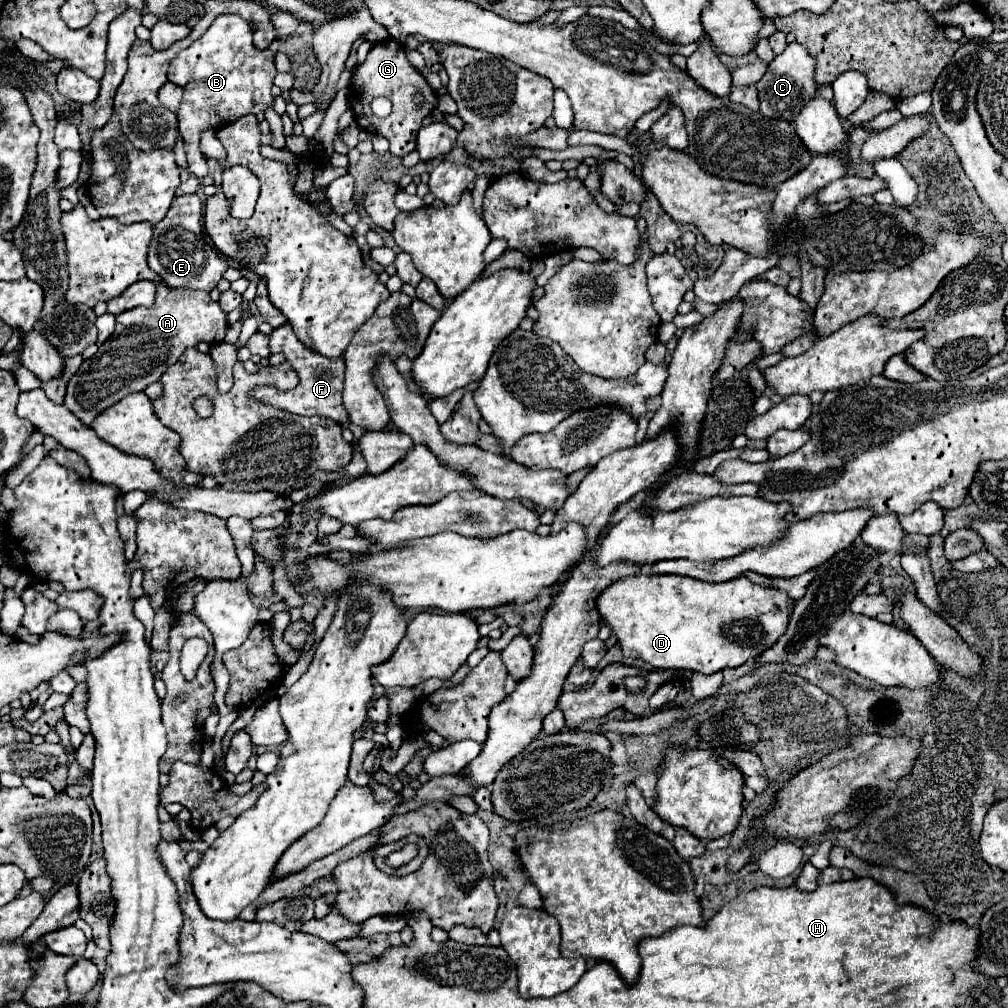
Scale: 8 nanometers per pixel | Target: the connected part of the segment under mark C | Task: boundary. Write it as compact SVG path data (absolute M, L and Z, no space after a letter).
M796 42L788 44L782 54L778 54L766 74L758 80L758 100L760 100L760 112L766 118L778 118L792 122L802 106L816 94L816 82L814 82L814 58Z

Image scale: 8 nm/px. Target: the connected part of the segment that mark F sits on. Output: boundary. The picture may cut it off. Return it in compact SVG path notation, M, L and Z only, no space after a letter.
M286 322L284 326L272 330L272 334L268 336L270 340L270 352L282 352L286 356L286 362L290 362L290 366L294 368L294 372L298 372L298 386L291 390L280 392L273 386L260 385L256 386L251 392L251 398L258 400L264 404L272 404L276 408L282 408L286 412L292 414L300 414L300 416L324 416L324 418L332 418L336 422L346 422L346 410L342 406L342 380L344 380L344 360L336 360L332 362L330 358L312 352L310 348L306 348L296 334L292 332L292 326Z

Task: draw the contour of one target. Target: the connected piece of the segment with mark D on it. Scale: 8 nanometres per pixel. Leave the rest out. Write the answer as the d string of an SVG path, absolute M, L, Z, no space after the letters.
M634 574L610 584L596 598L600 618L612 628L624 656L642 658L652 668L692 670L712 674L722 668L736 668L748 658L770 648L786 630L790 616L790 598L776 588L764 588L738 576L728 582L702 582L674 574Z

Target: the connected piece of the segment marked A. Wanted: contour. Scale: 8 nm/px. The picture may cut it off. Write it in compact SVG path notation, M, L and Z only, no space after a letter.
M158 284L154 306L126 310L116 316L116 330L110 340L106 340L92 358L84 360L78 372L68 380L64 406L78 414L82 424L92 424L100 412L114 406L124 396L156 382L168 366L176 364L186 348L198 342L222 342L226 328L226 312L222 312L220 304L206 292L170 290Z

